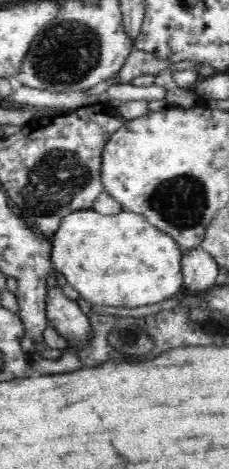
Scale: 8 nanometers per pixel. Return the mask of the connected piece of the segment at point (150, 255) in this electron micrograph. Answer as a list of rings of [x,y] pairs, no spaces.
[[[92,209],[70,213],[66,219],[62,219],[62,225],[50,243],[54,245],[52,263],[56,273],[62,273],[64,279],[68,279],[68,283],[80,293],[80,299],[90,303],[112,307],[142,307],[184,295],[182,247],[174,237],[160,231],[138,213],[122,211],[116,215],[102,215]]]

